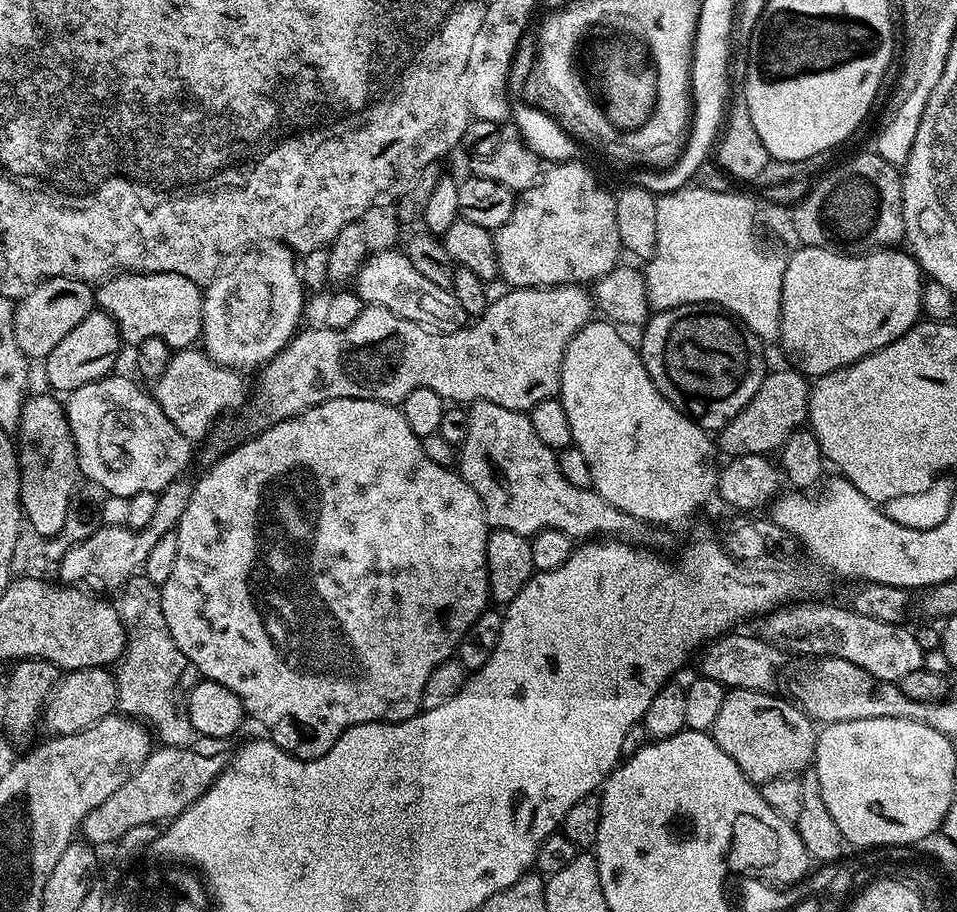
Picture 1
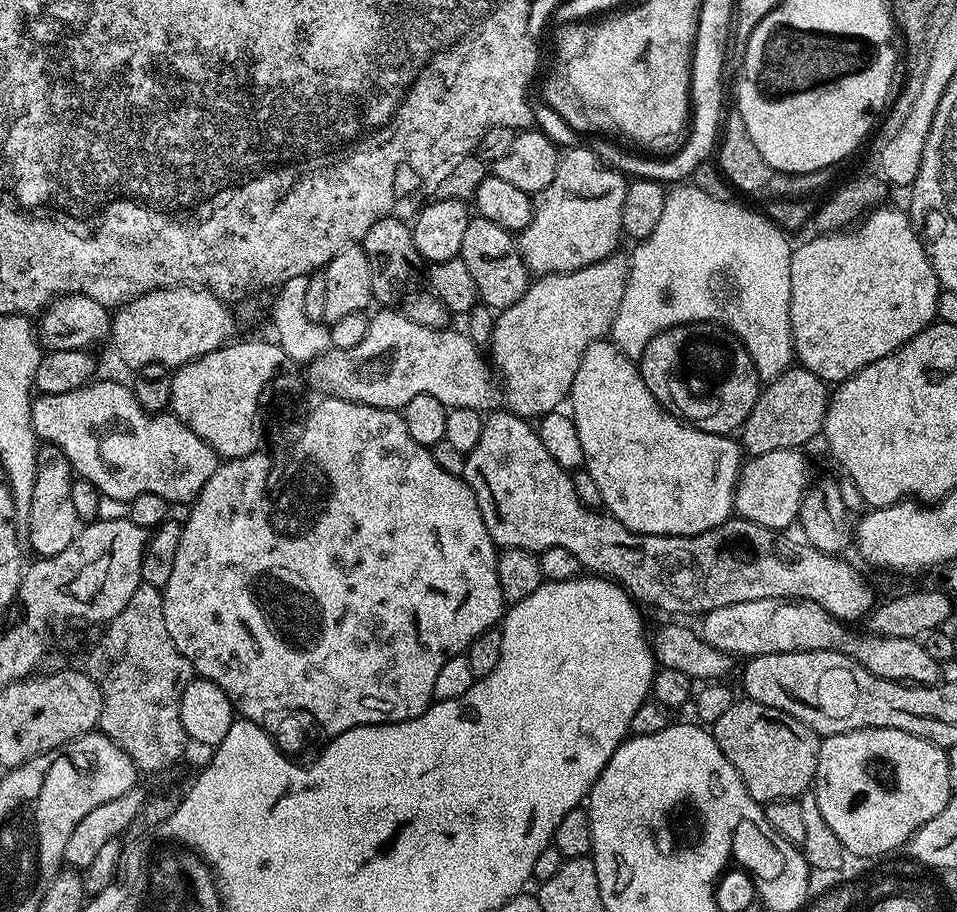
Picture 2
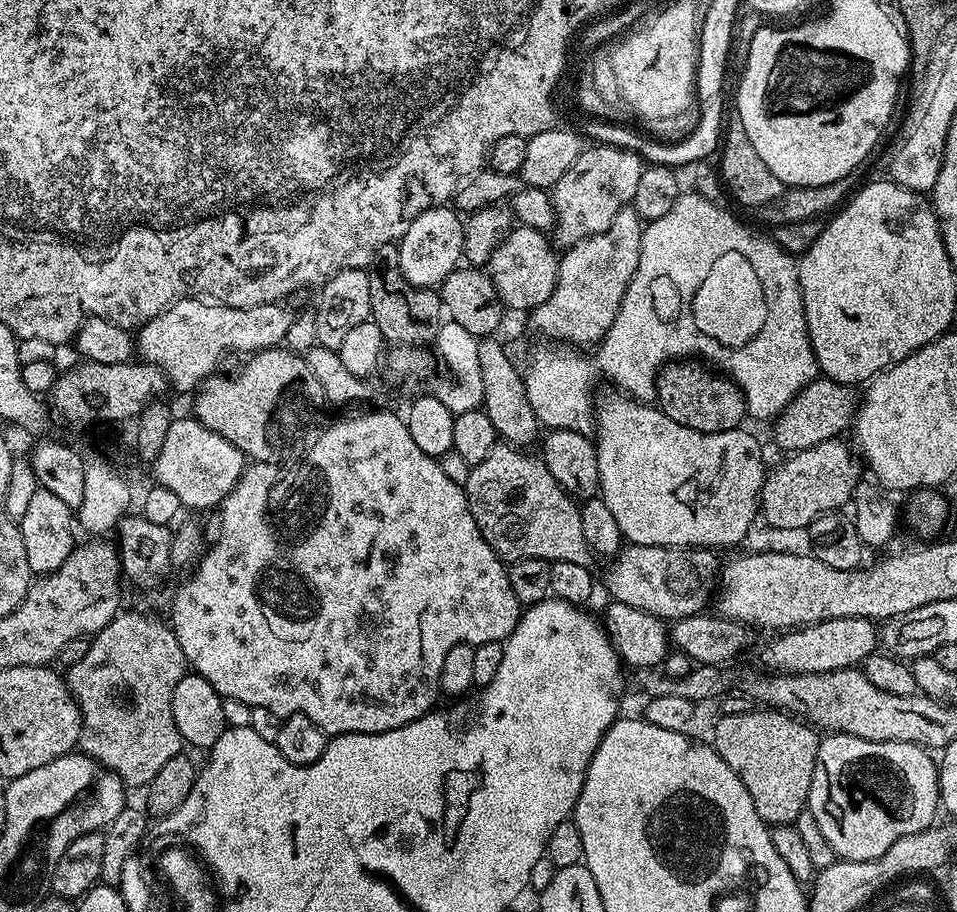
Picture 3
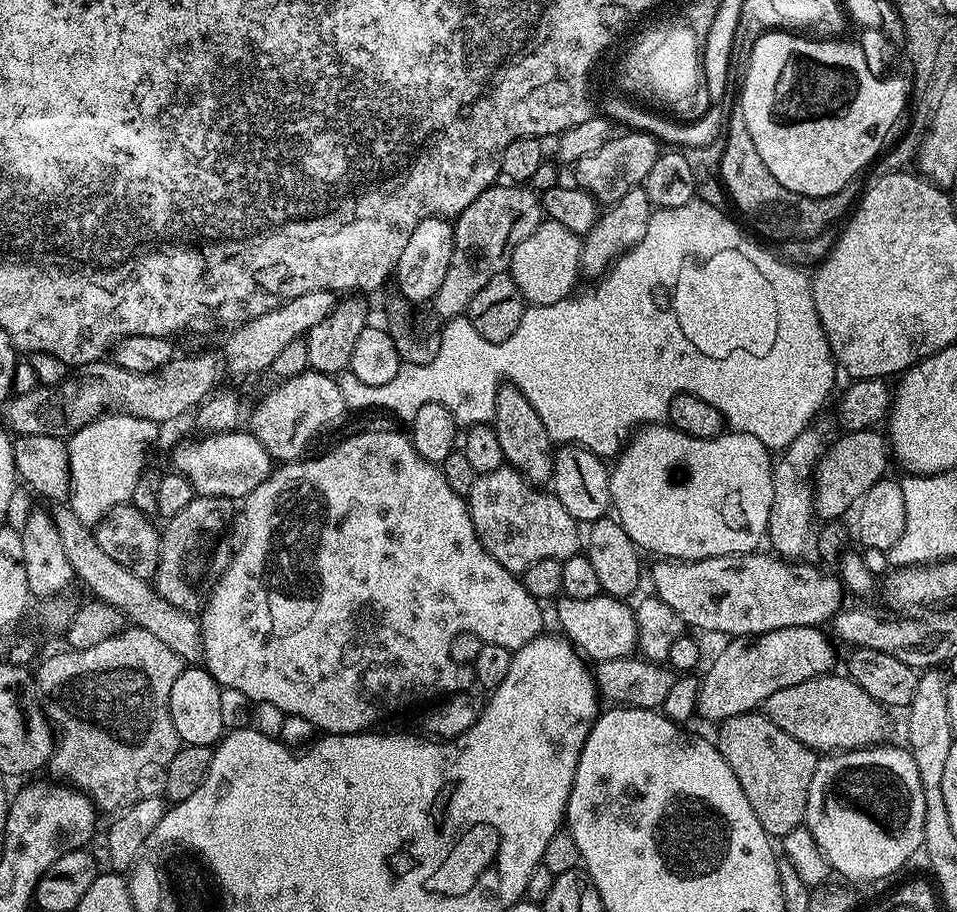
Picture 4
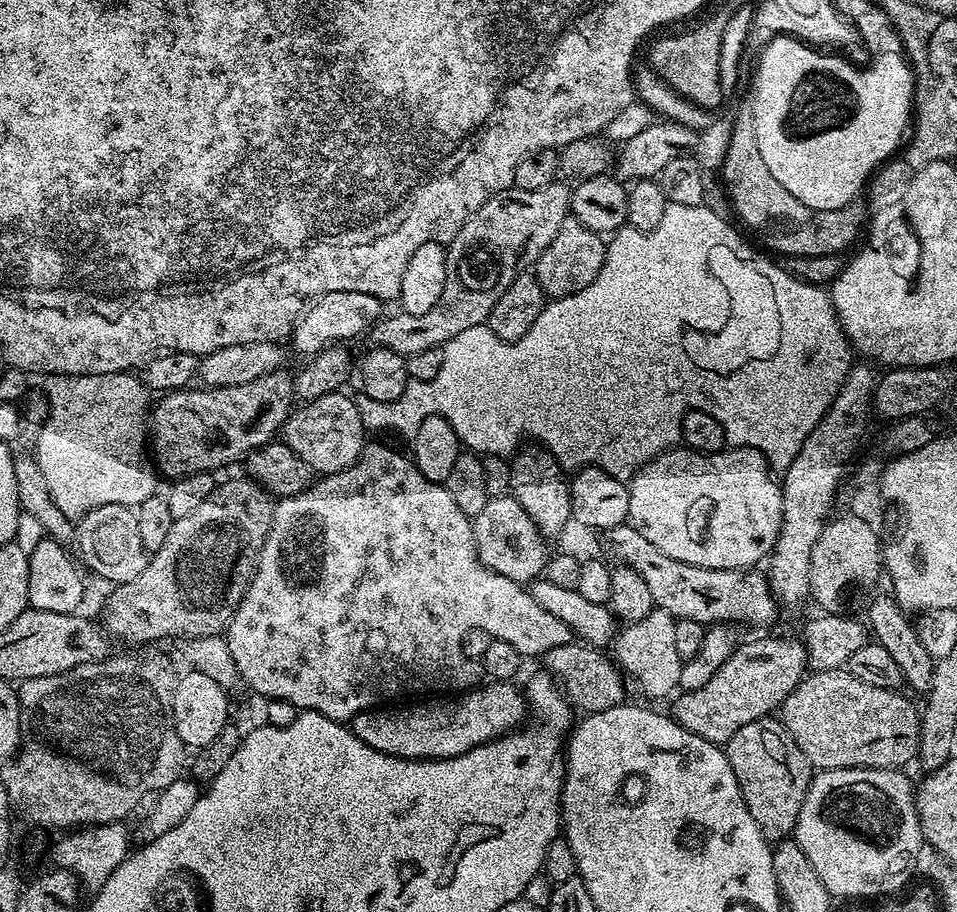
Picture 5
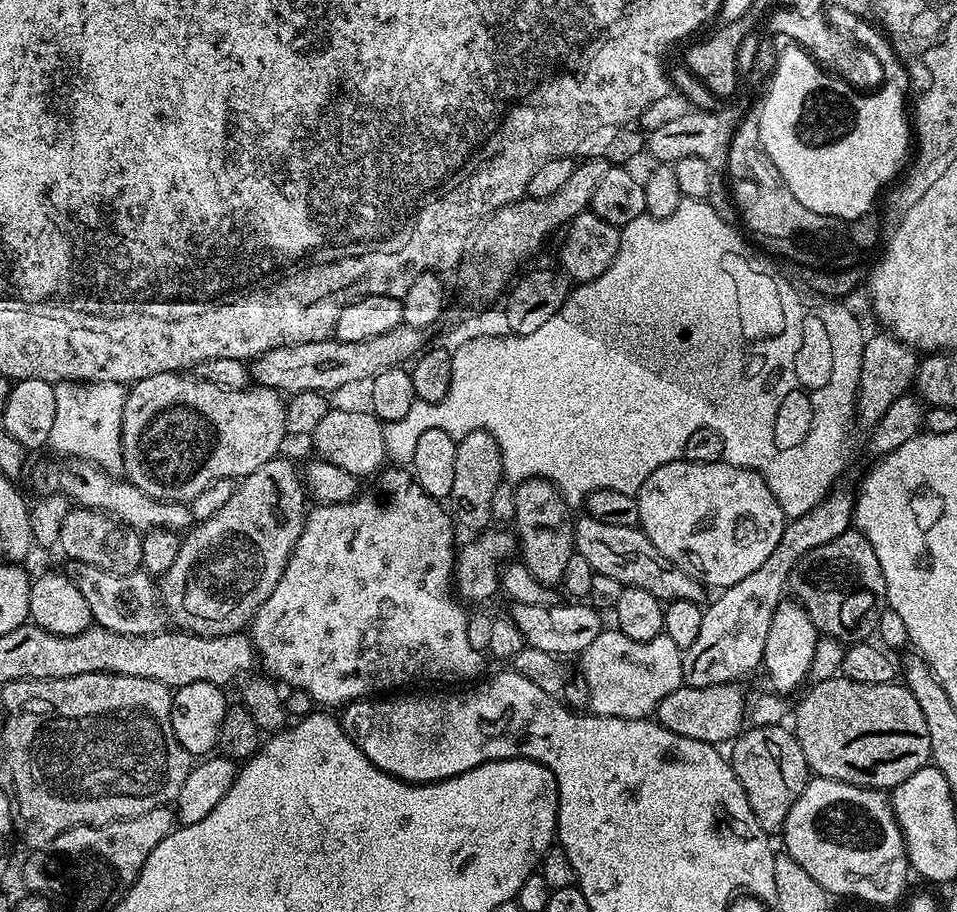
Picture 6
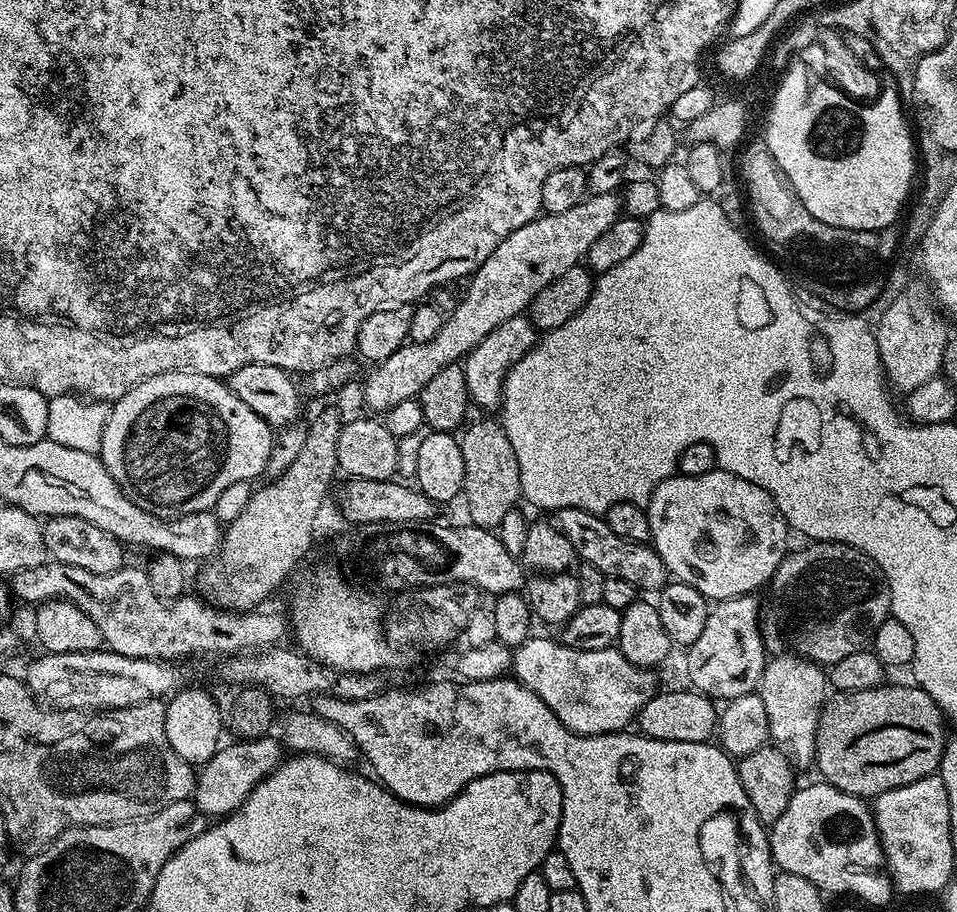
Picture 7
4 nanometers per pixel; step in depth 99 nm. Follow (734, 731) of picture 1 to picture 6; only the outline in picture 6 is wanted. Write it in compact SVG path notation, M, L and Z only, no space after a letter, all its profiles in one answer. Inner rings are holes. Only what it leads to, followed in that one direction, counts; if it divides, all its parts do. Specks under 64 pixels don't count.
M775 724L765 728L752 726L741 731L730 744L730 763L746 794L746 802L750 802L750 810L754 810L758 826L769 834L779 833L783 829L785 818L810 779L802 746L798 746L795 735L786 729Z

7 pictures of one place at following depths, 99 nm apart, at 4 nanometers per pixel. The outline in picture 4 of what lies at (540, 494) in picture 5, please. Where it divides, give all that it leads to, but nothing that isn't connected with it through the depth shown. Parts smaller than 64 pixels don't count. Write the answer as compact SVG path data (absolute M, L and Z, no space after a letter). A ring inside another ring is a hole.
M509 384L501 385L496 392L495 418L492 423L498 442L502 446L502 454L507 467L512 468L519 476L537 486L544 486L552 479L556 452L554 441L542 425L542 420L534 406L515 387Z

